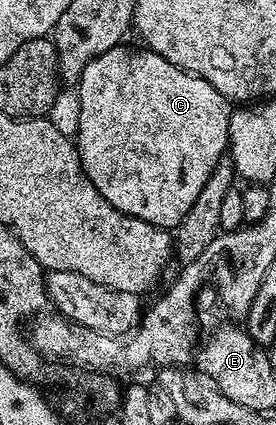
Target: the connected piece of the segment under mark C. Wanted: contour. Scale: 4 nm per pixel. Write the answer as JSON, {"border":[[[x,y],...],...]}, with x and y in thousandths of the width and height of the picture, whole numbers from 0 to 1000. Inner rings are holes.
{"border":[[[438,104],[399,113],[399,122],[370,122],[326,151],[312,151],[312,169],[297,169],[283,195],[283,219],[297,264],[283,273],[283,311],[268,320],[275,355],[290,362],[290,384],[304,398],[304,409],[355,442],[355,452],[428,499],[486,508],[500,518],[529,518],[562,532],[598,536],[634,536],[649,529],[678,504],[699,501],[714,492],[710,473],[725,466],[725,454],[754,438],[754,426],[768,419],[768,407],[783,400],[783,388],[797,381],[797,369],[815,369],[826,351],[826,313],[833,311],[833,273],[848,256],[844,242],[826,238],[790,207],[775,207],[746,188],[721,184],[714,174],[681,174],[659,160],[616,151],[587,132],[572,132],[558,120],[533,113],[475,118],[464,104]]]}

